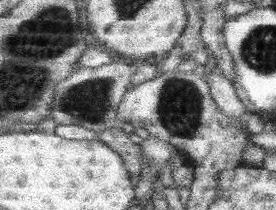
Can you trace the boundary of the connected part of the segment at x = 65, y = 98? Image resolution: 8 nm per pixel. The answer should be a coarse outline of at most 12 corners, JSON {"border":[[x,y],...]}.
{"border":[[138,63],[81,68],[57,85],[52,118],[121,126]]}

